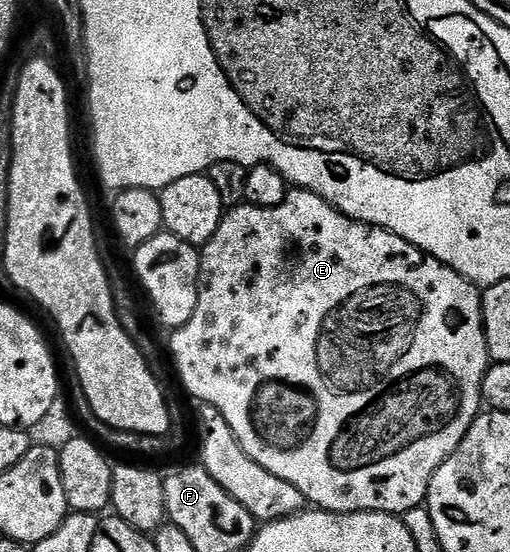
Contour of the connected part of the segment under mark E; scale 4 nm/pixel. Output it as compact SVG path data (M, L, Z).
M294 189L285 202L275 208L259 208L248 204L232 207L222 217L221 227L215 232L215 236L211 236L211 240L200 251L200 255L201 285L197 292L195 312L191 316L191 320L187 320L185 326L176 327L170 333L173 335L169 338L169 350L173 353L173 362L177 365L177 374L181 377L186 392L191 397L198 398L198 403L213 406L219 412L223 412L223 420L227 420L231 432L235 432L243 452L247 452L247 456L251 456L251 460L255 460L255 464L267 468L267 472L271 472L271 476L279 476L279 480L287 480L287 484L299 488L299 492L303 492L305 501L310 507L318 510L329 510L333 514L379 512L380 514L404 516L411 508L422 505L429 497L429 485L435 476L435 472L451 457L455 448L459 448L463 436L467 436L471 424L483 410L481 385L483 384L483 376L491 365L491 359L485 339L483 316L481 315L482 291L477 285L474 282L468 282L463 276L459 276L459 272L455 272L447 264L435 260L429 254L424 254L415 244L403 240L403 236L395 236L390 230L384 230L378 226L369 226L365 222L349 218L331 204L327 204L327 200L323 200L317 194L312 194L309 190Z

